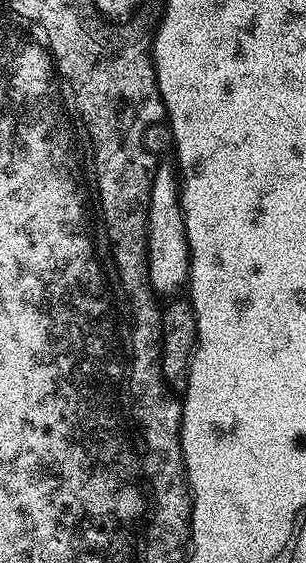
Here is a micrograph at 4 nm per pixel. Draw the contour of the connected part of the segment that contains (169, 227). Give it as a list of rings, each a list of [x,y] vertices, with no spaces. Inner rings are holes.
[[[161,164],[153,171],[149,219],[147,220],[149,283],[153,285],[153,292],[158,296],[173,294],[189,281],[189,241],[181,211],[179,174],[172,165],[169,166]]]

